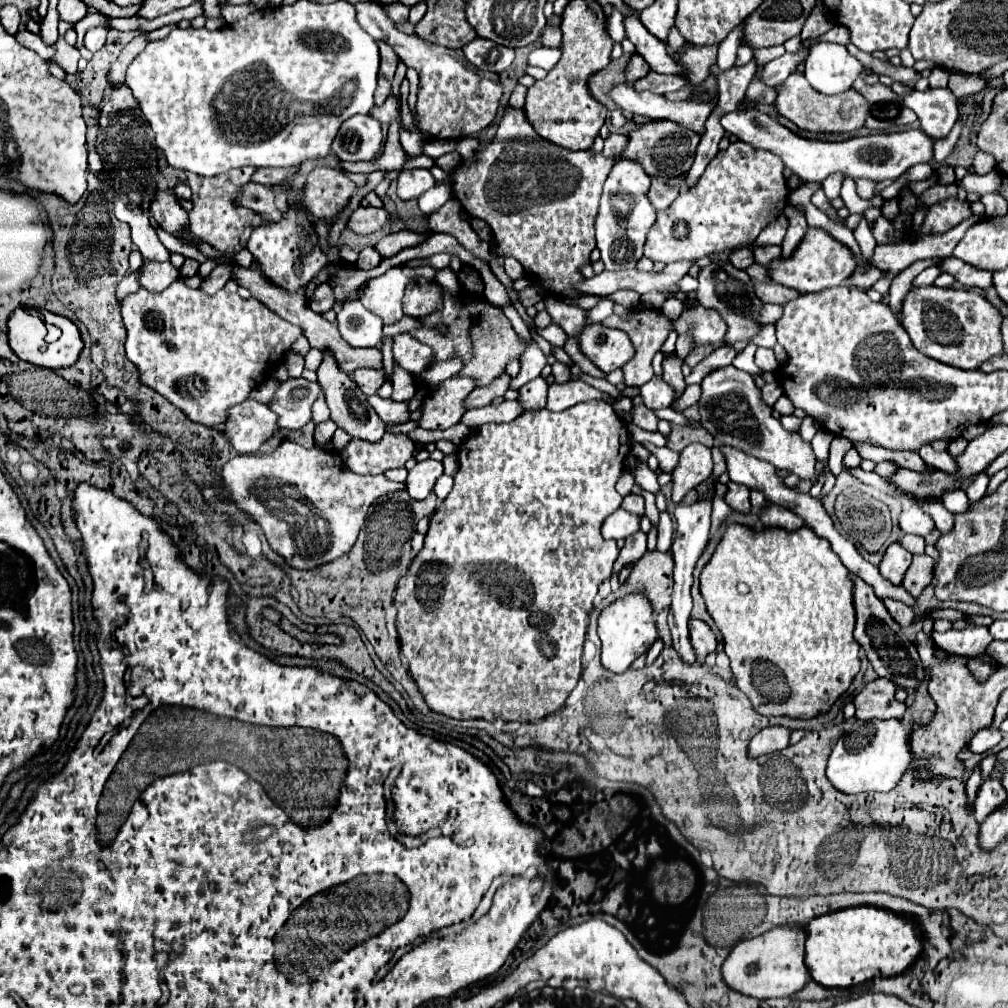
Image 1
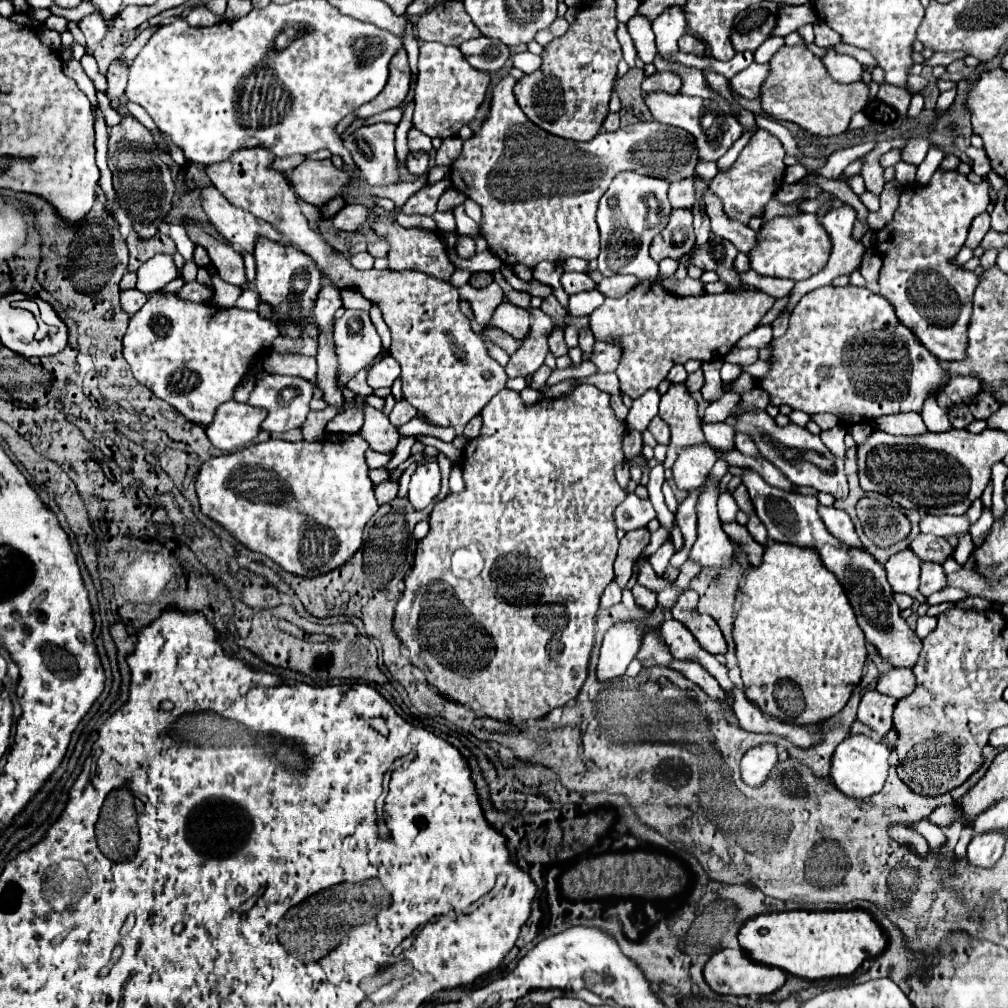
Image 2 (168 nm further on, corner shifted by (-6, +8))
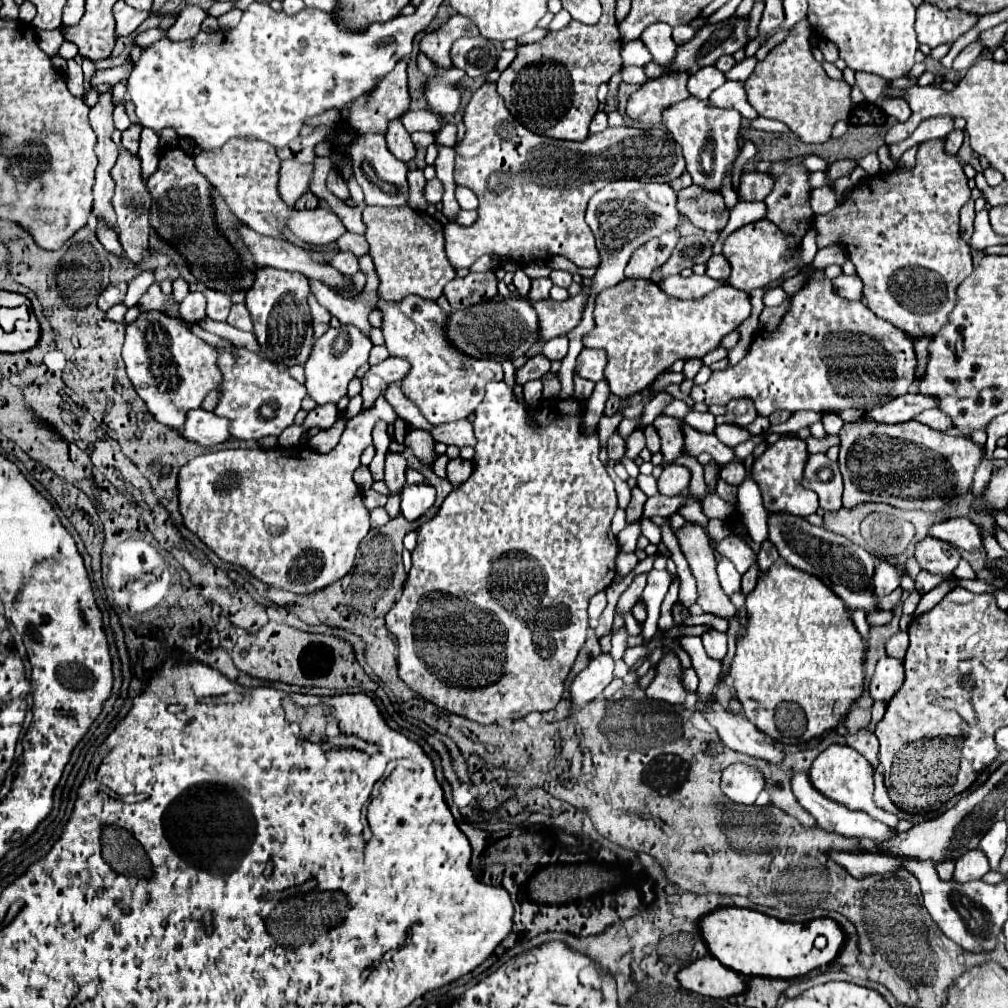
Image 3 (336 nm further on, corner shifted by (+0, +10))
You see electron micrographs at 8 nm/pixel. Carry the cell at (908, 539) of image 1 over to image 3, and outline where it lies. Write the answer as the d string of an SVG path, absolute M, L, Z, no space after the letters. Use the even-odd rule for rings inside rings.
M924 538L922 542L918 542L914 556L920 568L930 574L952 574L962 558L958 548L938 538Z

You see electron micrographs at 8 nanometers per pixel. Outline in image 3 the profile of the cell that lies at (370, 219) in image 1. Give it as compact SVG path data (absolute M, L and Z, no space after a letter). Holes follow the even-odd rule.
M292 208L286 228L310 246L324 246L338 240L346 228L332 210L314 208L314 210L296 210Z

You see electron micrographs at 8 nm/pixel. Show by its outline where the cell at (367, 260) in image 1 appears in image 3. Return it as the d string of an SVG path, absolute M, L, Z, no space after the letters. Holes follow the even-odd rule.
M338 252L330 260L330 266L334 266L344 276L352 276L358 272L358 258L352 252Z

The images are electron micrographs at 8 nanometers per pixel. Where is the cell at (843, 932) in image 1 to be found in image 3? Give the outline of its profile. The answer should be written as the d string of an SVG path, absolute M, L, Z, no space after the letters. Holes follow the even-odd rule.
M724 906L702 916L698 930L714 958L718 958L726 968L746 976L798 978L818 966L832 964L844 944L844 932L830 918L818 918L802 926L780 922L756 910L732 906Z

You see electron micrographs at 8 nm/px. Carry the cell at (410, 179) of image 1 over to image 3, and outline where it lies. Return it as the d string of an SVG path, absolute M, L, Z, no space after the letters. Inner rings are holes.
M400 120L390 122L388 132L386 132L386 144L388 144L388 150L402 162L410 162L416 156L410 134L406 132L406 128L402 126Z

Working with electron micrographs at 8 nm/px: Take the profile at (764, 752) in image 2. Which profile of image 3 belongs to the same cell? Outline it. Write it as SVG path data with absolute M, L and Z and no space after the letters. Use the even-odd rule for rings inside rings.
M732 764L724 770L720 790L728 804L752 806L764 788L764 778L750 766Z

